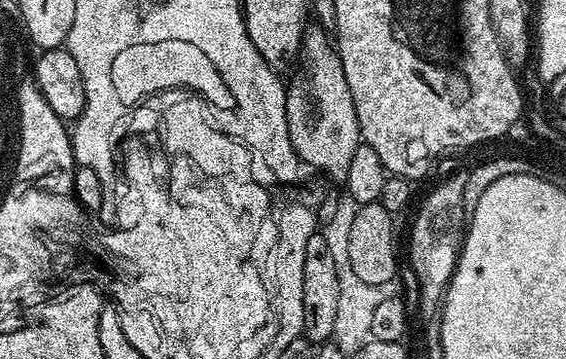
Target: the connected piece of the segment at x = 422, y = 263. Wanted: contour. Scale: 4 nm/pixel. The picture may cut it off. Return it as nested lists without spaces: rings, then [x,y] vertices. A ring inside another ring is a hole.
[[[515,156],[495,158],[492,162],[483,162],[472,170],[463,170],[445,179],[440,186],[433,187],[427,199],[420,204],[415,223],[411,226],[411,239],[407,242],[407,258],[419,281],[419,314],[425,310],[441,310],[451,277],[455,274],[455,265],[459,262],[459,252],[467,238],[467,228],[477,208],[477,200],[485,196],[485,188],[489,188],[493,180],[501,180],[501,176],[510,174],[523,174],[523,166],[515,166]]]

